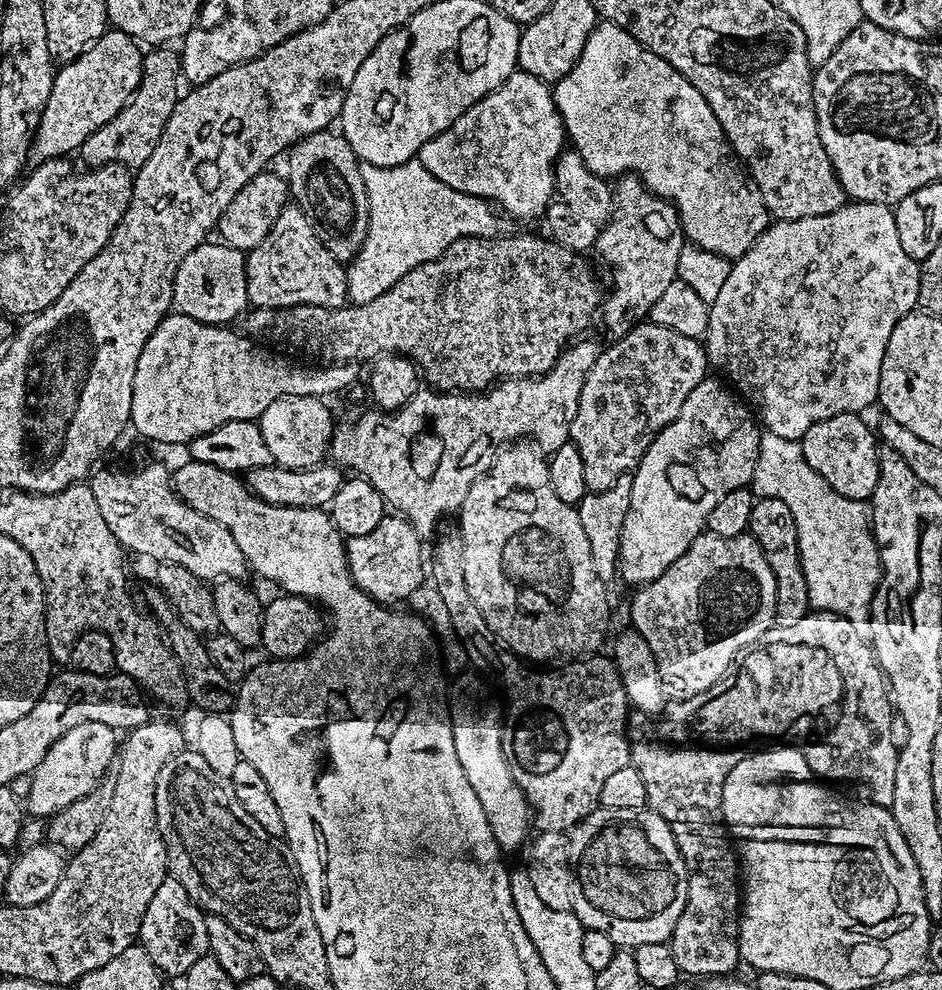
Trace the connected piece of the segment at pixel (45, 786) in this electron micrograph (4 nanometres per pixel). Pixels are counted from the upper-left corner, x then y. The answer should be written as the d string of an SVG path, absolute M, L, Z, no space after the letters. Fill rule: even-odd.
M86 722L82 726L74 726L42 758L42 762L32 773L30 792L26 797L26 808L29 813L43 818L51 818L61 812L70 802L78 802L96 783L104 777L104 773L113 767L118 756L118 733L110 726L102 726L102 722Z

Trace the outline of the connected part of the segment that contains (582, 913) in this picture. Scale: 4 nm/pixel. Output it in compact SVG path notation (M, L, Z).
M598 806L586 819L571 829L568 845L570 846L570 862L572 863L574 880L578 885L578 890L573 891L572 894L572 912L581 920L585 929L602 930L602 934L606 934L606 938L610 938L610 942L614 942L624 950L634 950L638 946L646 946L646 942L667 944L671 941L674 926L678 922L678 918L682 918L682 910L686 906L688 875L686 874L684 859L678 850L678 842L674 842L674 834L670 830L670 826L657 812L652 811L647 806L638 810L610 810Z

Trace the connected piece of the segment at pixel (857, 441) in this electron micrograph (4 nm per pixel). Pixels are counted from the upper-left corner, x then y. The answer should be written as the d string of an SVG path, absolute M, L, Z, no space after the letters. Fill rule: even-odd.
M847 412L834 418L826 418L822 422L814 422L810 430L801 436L800 449L804 460L824 481L838 494L851 500L871 501L874 490L878 486L880 473L880 453L878 436L875 431L868 429L863 415Z

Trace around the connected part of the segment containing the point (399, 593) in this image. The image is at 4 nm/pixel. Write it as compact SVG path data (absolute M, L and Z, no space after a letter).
M399 514L385 515L384 521L374 530L370 530L370 534L347 537L348 569L352 580L372 600L385 606L400 606L400 603L410 599L419 590L420 583L426 580L426 548L424 552L424 548L420 544L423 544L422 538L406 517Z

